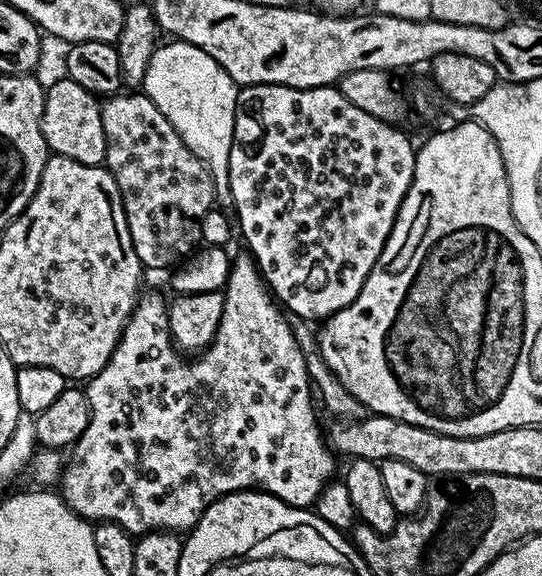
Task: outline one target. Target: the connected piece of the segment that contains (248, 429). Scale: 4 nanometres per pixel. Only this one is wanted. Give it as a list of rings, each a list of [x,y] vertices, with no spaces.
[[[243,253],[231,260],[228,269],[228,282],[223,288],[224,312],[222,321],[218,325],[215,337],[211,343],[203,348],[202,353],[195,357],[185,357],[172,342],[172,334],[168,328],[168,303],[160,295],[139,296],[132,316],[124,326],[124,332],[116,342],[108,364],[87,380],[86,390],[88,404],[90,405],[90,425],[86,425],[86,433],[71,448],[66,459],[63,475],[58,484],[59,494],[68,508],[77,515],[96,523],[117,523],[122,525],[134,537],[145,535],[147,531],[171,531],[173,533],[187,533],[191,531],[197,521],[202,517],[204,510],[212,503],[216,503],[223,495],[235,491],[264,491],[267,495],[278,497],[291,507],[311,508],[322,489],[327,483],[333,482],[336,471],[336,459],[325,432],[320,431],[320,423],[316,420],[316,407],[314,402],[314,388],[308,378],[306,361],[302,349],[292,332],[289,316],[282,310],[281,304],[274,298],[269,286],[264,282],[260,268],[256,266],[251,254]]]

